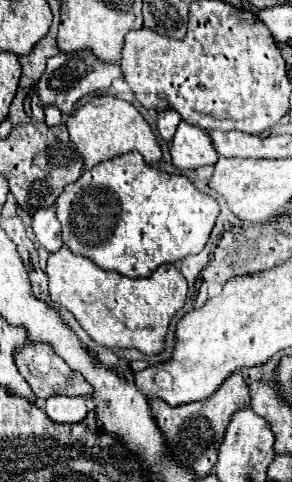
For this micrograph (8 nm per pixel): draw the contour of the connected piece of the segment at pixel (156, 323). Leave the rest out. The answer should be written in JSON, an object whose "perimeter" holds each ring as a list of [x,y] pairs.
{"perimeter":[[[61,247],[57,253],[49,255],[45,273],[49,277],[53,307],[69,309],[93,341],[111,349],[133,347],[145,355],[163,351],[169,321],[187,299],[187,281],[175,265],[161,265],[153,275],[143,279],[129,279],[115,271],[105,271],[87,257]]]}

